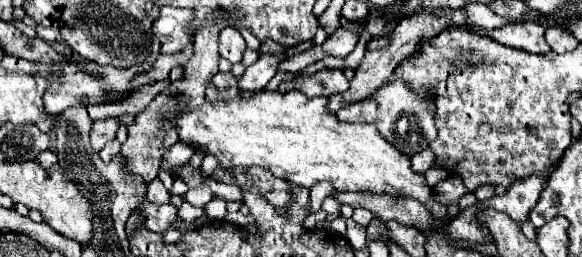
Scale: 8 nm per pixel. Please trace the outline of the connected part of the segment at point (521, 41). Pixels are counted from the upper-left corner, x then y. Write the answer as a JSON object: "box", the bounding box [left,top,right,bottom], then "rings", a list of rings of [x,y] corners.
{"box":[472,22,550,54],"rings":[[[540,22],[506,24],[506,26],[496,28],[496,30],[482,30],[482,28],[474,26],[472,30],[482,34],[482,36],[490,36],[490,38],[498,40],[500,44],[518,48],[518,50],[526,50],[526,52],[534,52],[534,54],[544,54],[550,50],[550,46],[544,40],[546,26]]]}

